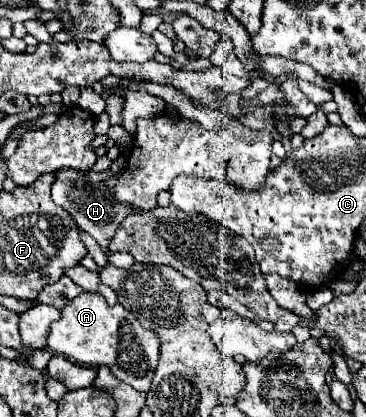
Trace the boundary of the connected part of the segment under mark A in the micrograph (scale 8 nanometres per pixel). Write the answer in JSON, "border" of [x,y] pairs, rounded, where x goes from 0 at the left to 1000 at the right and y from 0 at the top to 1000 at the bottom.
{"border":[[[224,700],[169,743],[169,763],[142,777],[126,830],[142,849],[197,859],[240,882],[295,878],[322,911],[388,940],[404,940],[437,863],[432,801],[388,787],[333,729],[295,734],[279,710],[251,700]]]}

